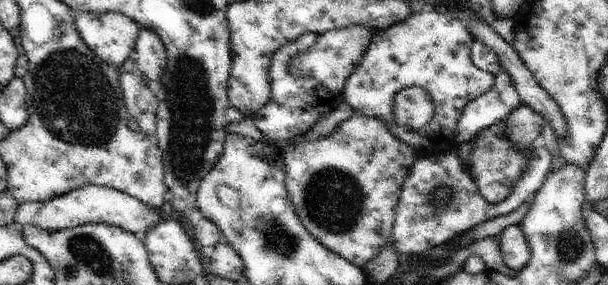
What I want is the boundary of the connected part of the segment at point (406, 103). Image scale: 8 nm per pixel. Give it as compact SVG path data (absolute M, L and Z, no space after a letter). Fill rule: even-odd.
M404 88L394 96L394 122L412 130L420 130L434 118L435 108L432 97L424 88Z

